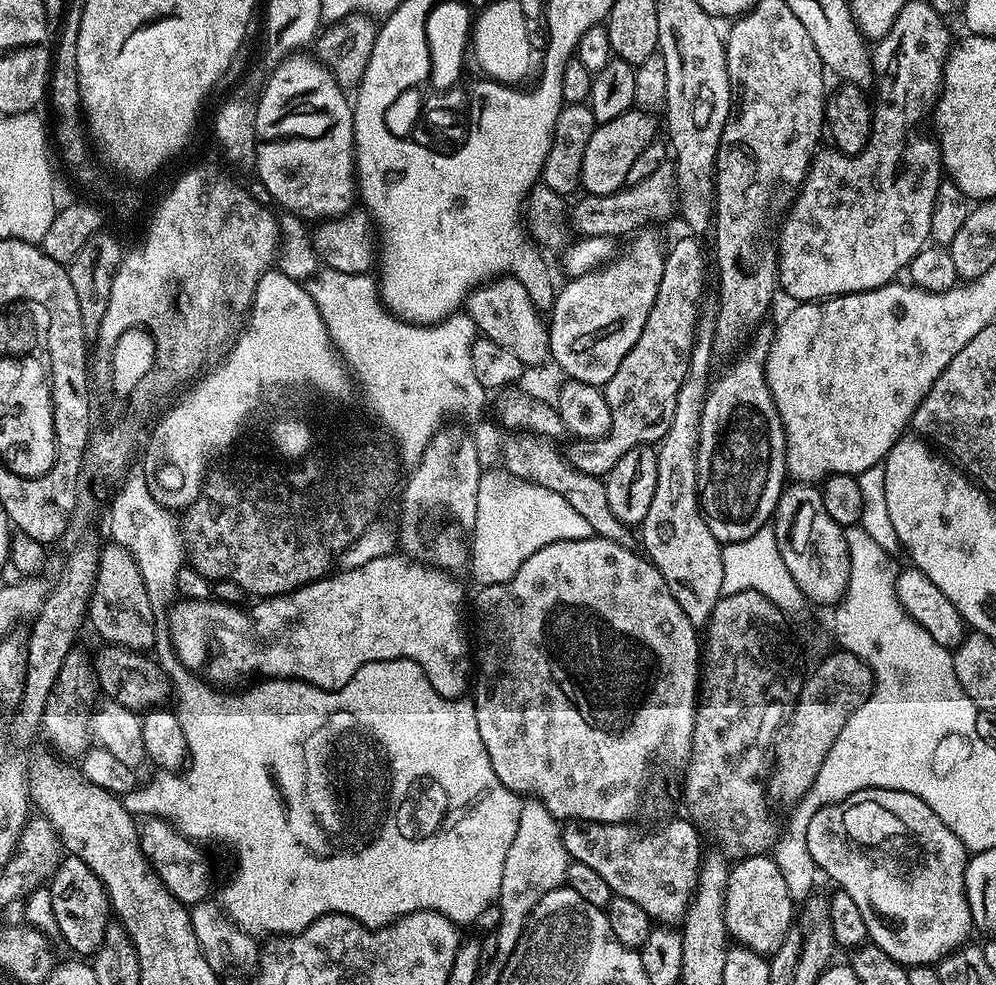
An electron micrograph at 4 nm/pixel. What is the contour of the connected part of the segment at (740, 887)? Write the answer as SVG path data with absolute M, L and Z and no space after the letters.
M771 855L747 856L731 865L725 888L724 918L728 936L739 947L761 954L778 951L793 927L792 909L794 903Z

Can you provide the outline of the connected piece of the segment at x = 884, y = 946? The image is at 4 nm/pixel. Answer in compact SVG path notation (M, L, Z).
M885 788L858 790L854 794L850 794L850 798L846 798L834 805L828 805L814 814L814 818L810 820L809 829L806 830L806 835L806 844L817 869L823 875L825 872L836 883L835 887L837 889L850 894L850 898L854 898L855 904L858 905L858 911L861 912L863 920L866 921L868 940L873 944L877 944L882 950L886 950L886 954L890 954L892 960L897 960L898 963L905 966L914 964L939 965L944 957L949 956L950 953L961 947L967 941L964 939L971 932L974 932L970 906L966 898L966 886L964 885L970 853L958 838L958 834L950 831L946 826L946 822L942 822L942 818L938 818L938 814L934 814L934 810L930 810L930 806L926 806L926 802L922 802L922 798L914 798L914 794L906 794L902 790L886 790Z

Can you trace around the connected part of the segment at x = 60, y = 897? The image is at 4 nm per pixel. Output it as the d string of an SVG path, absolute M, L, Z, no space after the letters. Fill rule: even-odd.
M64 858L59 861L60 877L50 884L52 890L52 909L56 919L56 930L59 939L64 939L73 948L75 955L88 958L104 940L104 930L110 923L110 905L108 895L102 882L87 871L79 870L75 859Z

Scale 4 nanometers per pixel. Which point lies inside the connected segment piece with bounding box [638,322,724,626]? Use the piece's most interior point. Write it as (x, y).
(676, 535)

